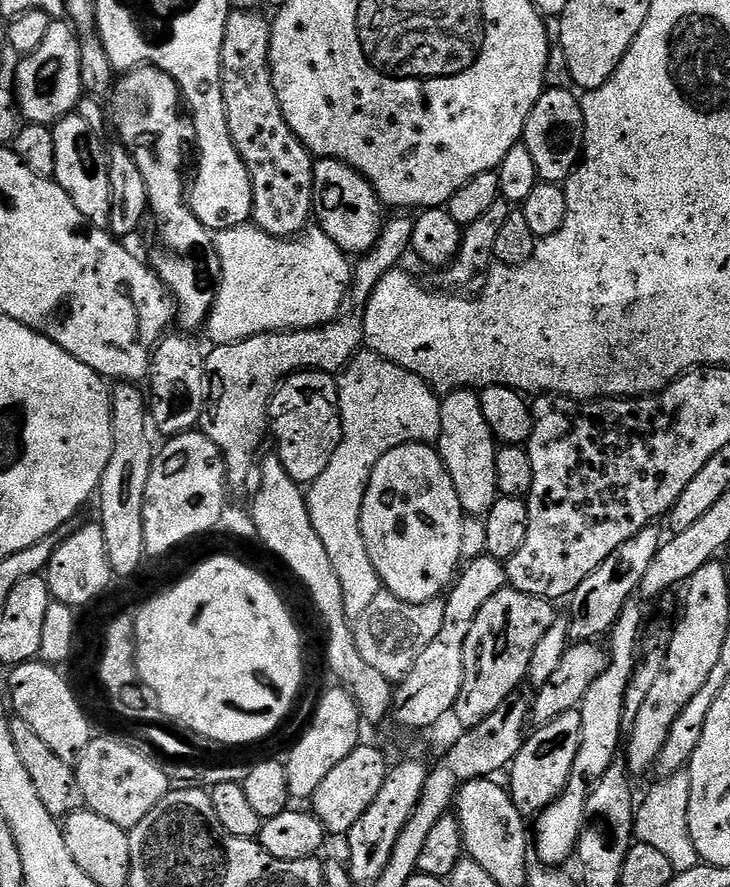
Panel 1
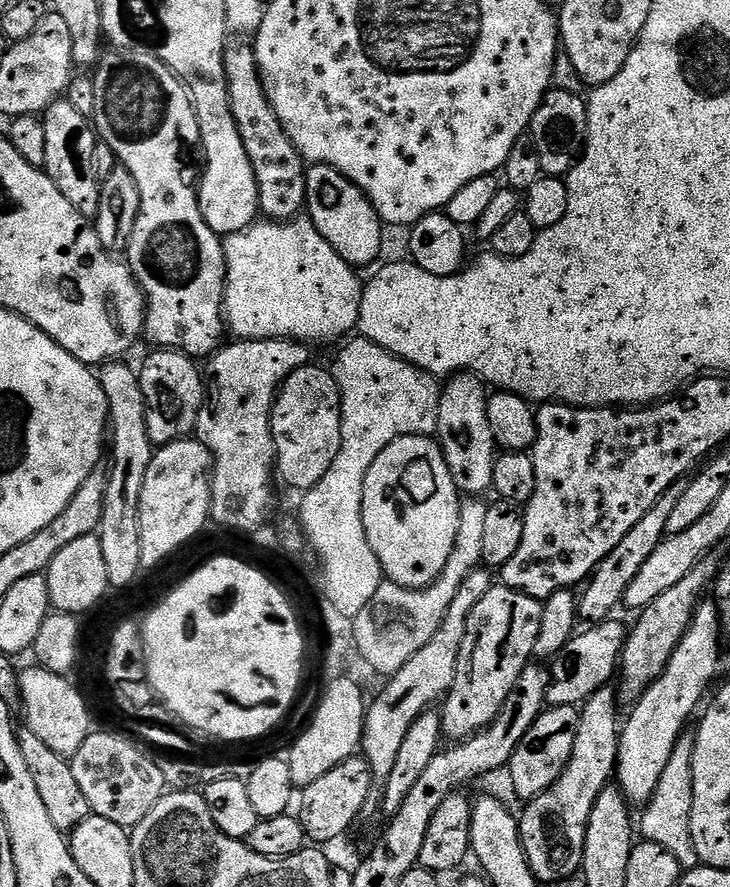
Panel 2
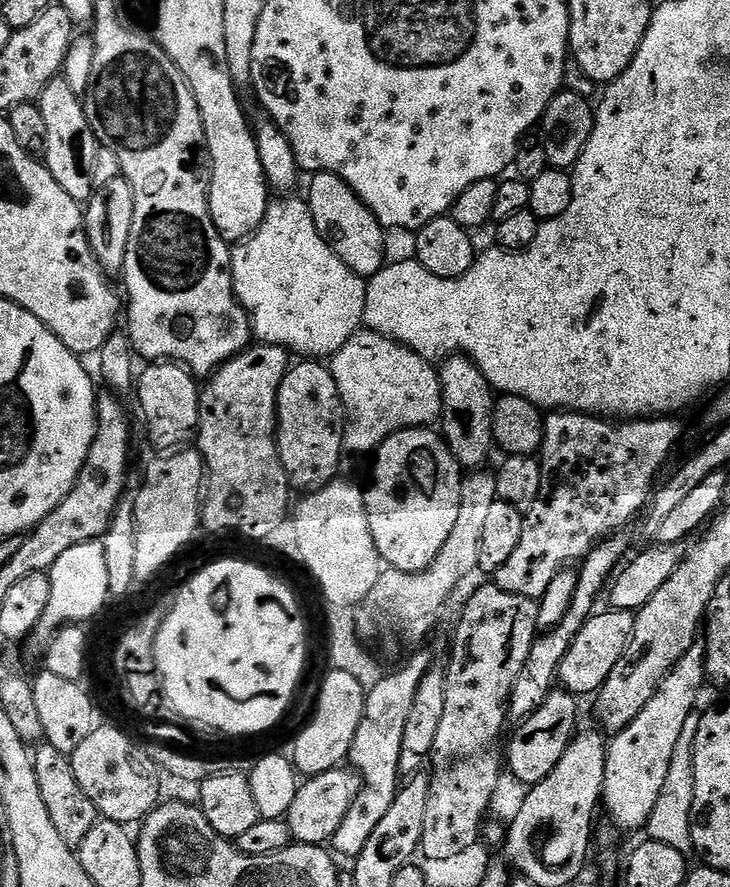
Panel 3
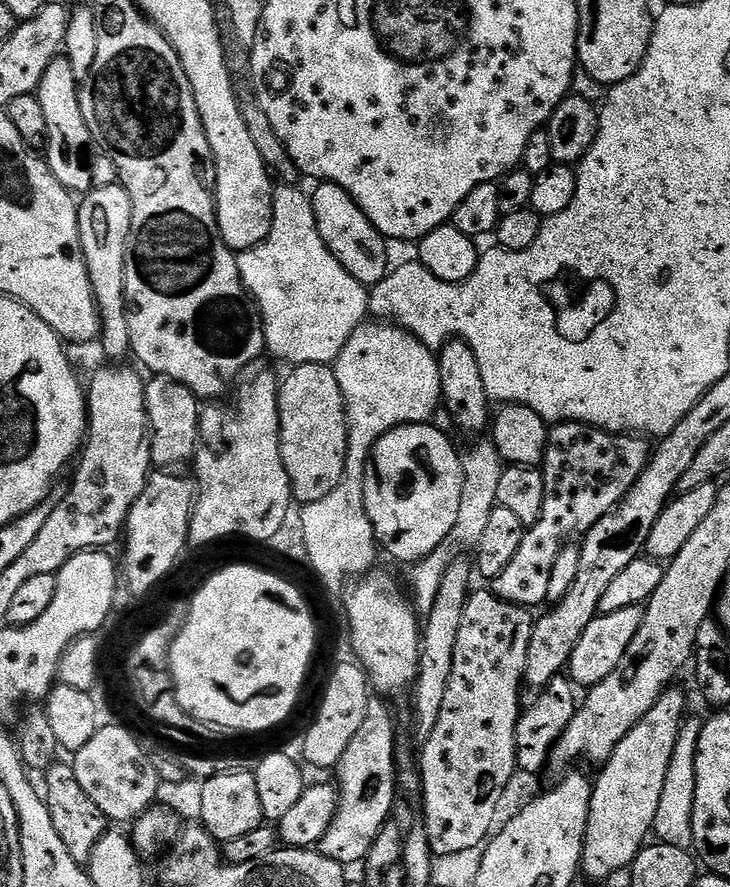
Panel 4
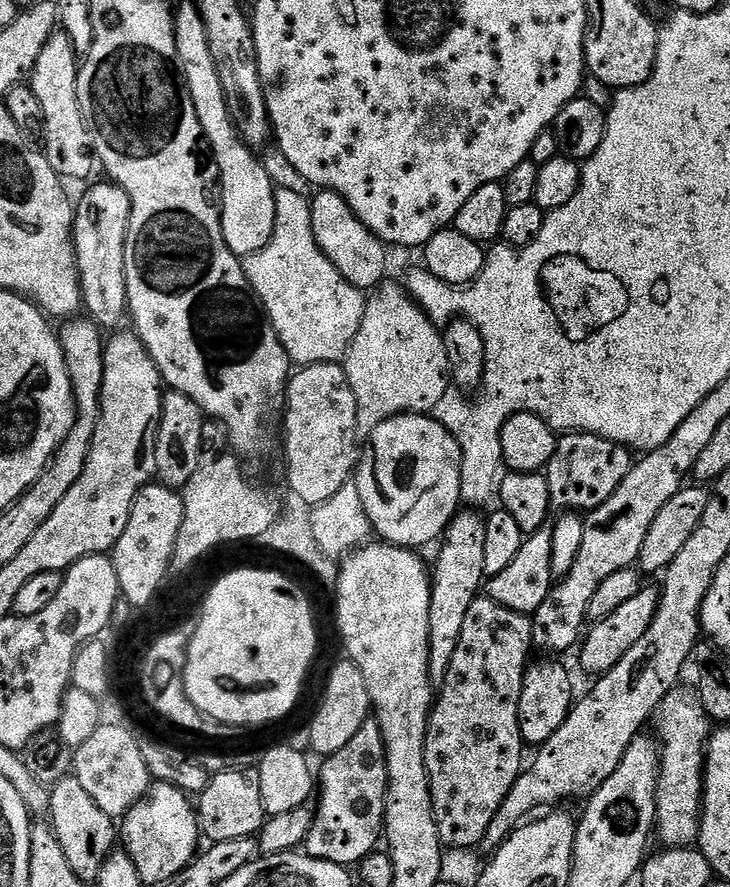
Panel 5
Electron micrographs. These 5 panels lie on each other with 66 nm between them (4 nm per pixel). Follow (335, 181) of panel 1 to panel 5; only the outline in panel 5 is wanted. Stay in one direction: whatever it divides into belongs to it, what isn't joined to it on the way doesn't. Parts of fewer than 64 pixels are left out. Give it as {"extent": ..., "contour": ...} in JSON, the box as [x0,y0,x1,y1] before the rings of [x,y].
{"extent":[310,190,389,290],"contour":[[[323,190],[317,191],[315,195],[311,197],[310,226],[314,226],[314,238],[322,254],[326,254],[330,262],[334,262],[338,274],[342,274],[342,278],[346,278],[346,282],[350,282],[353,288],[372,290],[385,283],[389,249],[384,241],[379,240],[360,221],[358,214],[354,214],[350,206],[346,206],[346,198]]]}

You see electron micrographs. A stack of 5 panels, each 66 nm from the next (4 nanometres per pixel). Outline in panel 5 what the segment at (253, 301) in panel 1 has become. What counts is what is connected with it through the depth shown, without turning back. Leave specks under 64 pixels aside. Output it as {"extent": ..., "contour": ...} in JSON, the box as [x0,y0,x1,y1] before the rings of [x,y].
{"extent":[243,186,365,365],"contour":[[[280,186],[275,191],[273,236],[266,246],[243,261],[244,273],[252,283],[256,297],[264,305],[268,322],[293,365],[334,364],[343,361],[348,348],[354,342],[354,334],[358,334],[360,320],[364,317],[365,293],[346,282],[346,278],[338,274],[334,262],[330,262],[330,258],[322,254],[314,238],[314,226],[310,226],[311,199],[292,188]]]}

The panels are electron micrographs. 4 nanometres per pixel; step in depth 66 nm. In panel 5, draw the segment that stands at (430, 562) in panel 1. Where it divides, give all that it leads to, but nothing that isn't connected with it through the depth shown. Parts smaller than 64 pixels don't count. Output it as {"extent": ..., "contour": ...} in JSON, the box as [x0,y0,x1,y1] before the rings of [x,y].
{"extent":[354,411,462,550],"contour":[[[409,411],[402,416],[392,416],[390,419],[384,420],[377,428],[371,429],[370,436],[372,436],[372,456],[361,455],[359,457],[358,467],[354,473],[354,487],[356,487],[358,494],[362,498],[362,506],[366,510],[375,535],[380,535],[377,537],[381,541],[397,544],[399,548],[413,550],[423,549],[423,544],[428,544],[431,540],[437,539],[436,541],[439,541],[447,533],[449,522],[456,516],[462,504],[460,499],[460,463],[462,462],[462,454],[460,453],[458,442],[450,434],[450,430],[446,430],[446,426],[439,424],[431,415]]]}

